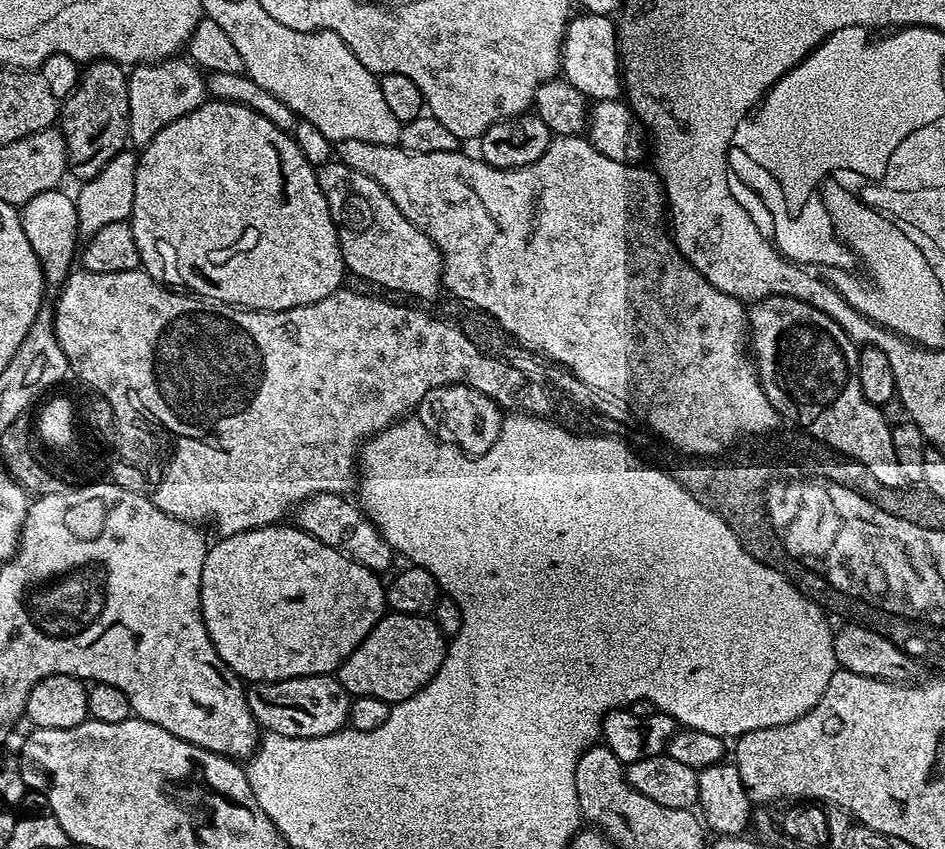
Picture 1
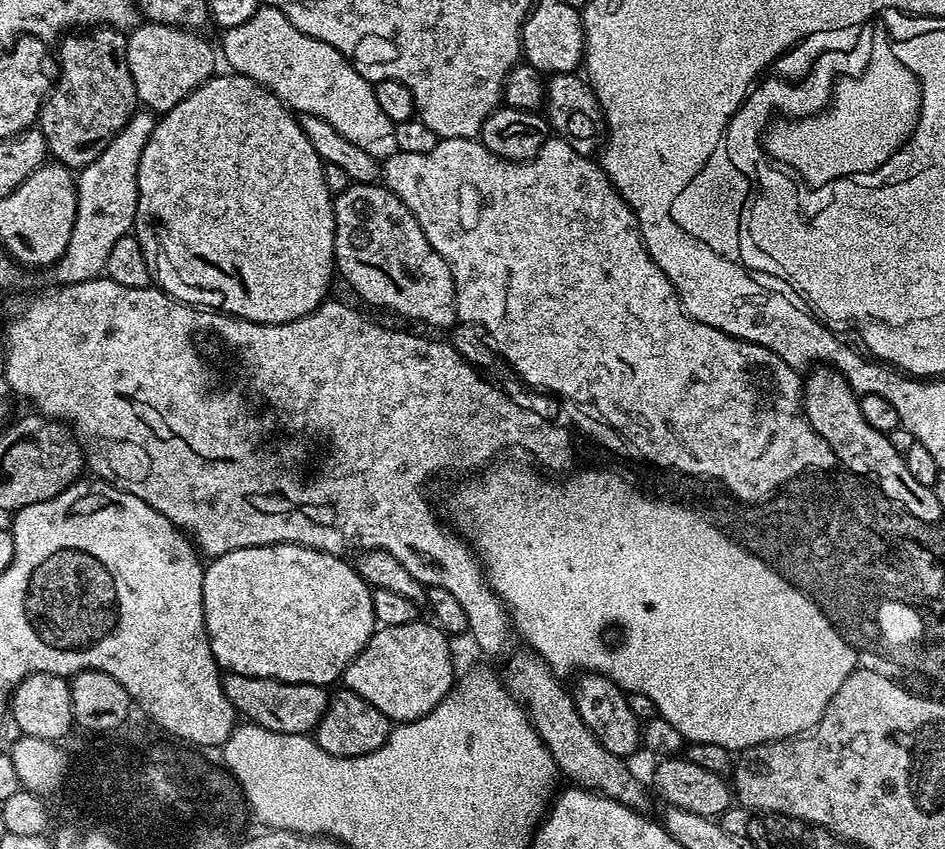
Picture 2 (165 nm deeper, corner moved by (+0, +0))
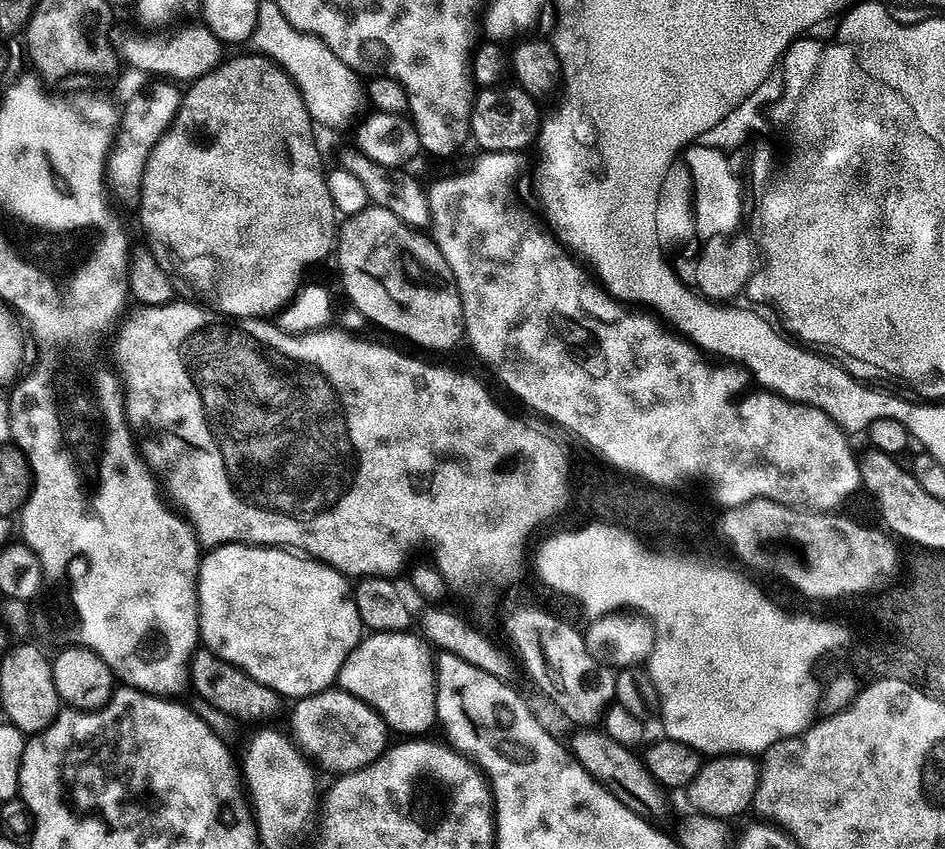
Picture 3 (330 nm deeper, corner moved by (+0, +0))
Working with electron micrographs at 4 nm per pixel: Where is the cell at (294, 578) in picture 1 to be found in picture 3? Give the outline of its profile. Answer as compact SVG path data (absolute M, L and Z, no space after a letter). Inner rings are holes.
M221 544L220 547L203 553L200 561L200 575L196 581L196 595L200 597L200 638L203 647L218 654L218 658L250 674L250 678L262 682L262 686L270 686L270 690L274 690L282 698L288 698L288 696L299 698L325 692L336 684L336 675L340 673L342 662L346 662L350 650L354 650L362 639L362 625L358 618L358 606L352 597L352 590L353 585L343 572L320 560L297 554L287 548L254 544Z

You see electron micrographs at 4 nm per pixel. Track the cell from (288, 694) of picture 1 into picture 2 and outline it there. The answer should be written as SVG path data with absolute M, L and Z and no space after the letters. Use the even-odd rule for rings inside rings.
M227 673L223 677L226 698L245 721L274 730L278 734L306 736L315 733L330 695L327 687L318 684L287 684L281 680L263 680L253 676Z

